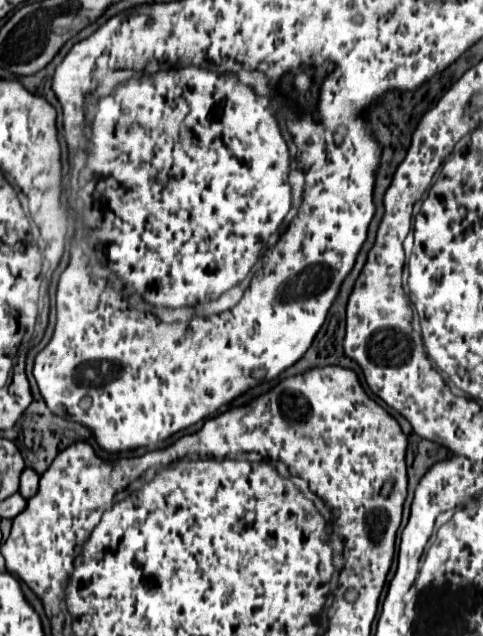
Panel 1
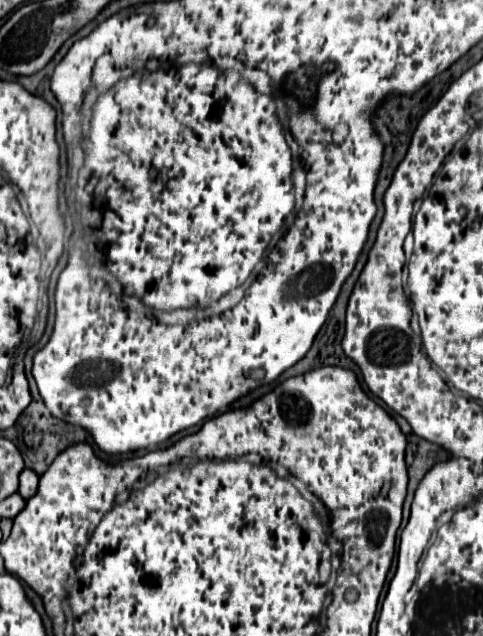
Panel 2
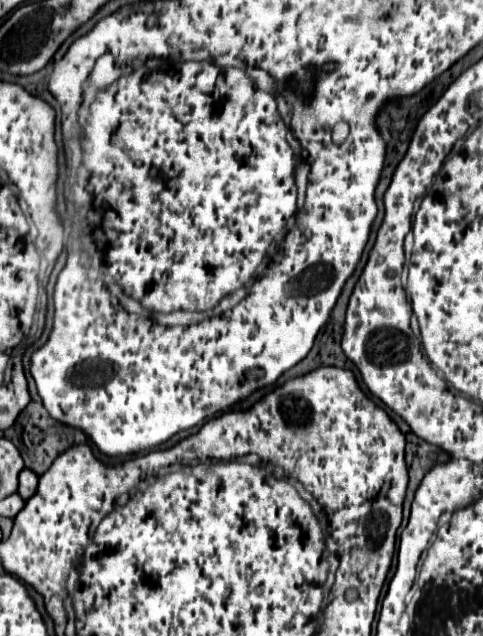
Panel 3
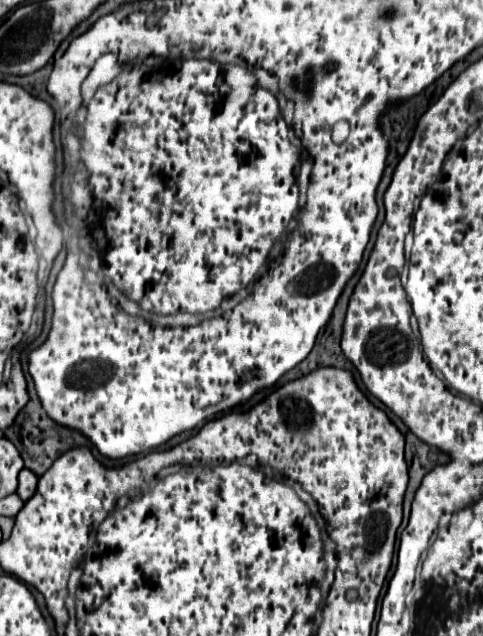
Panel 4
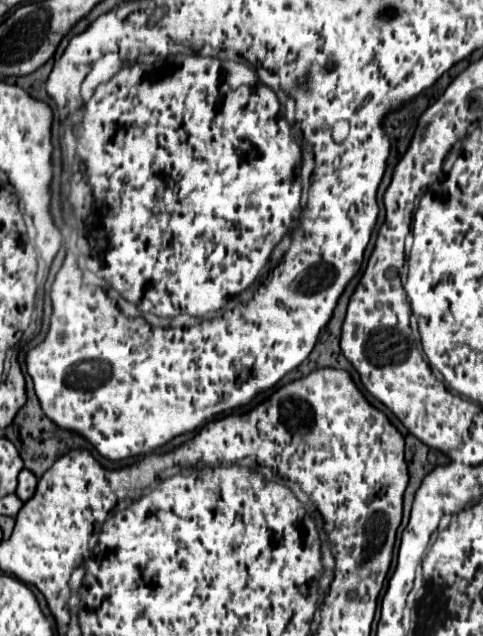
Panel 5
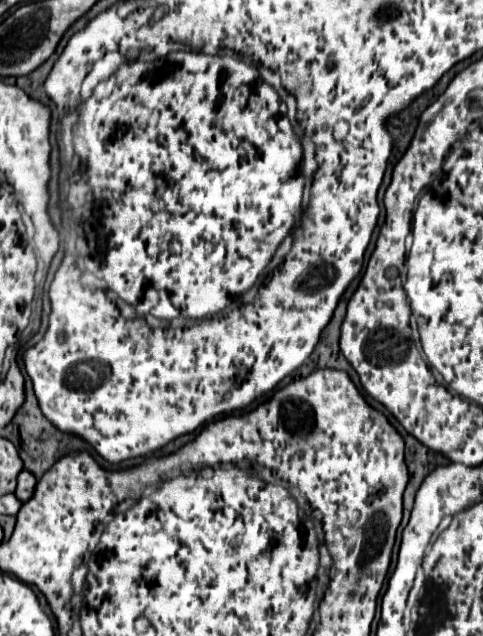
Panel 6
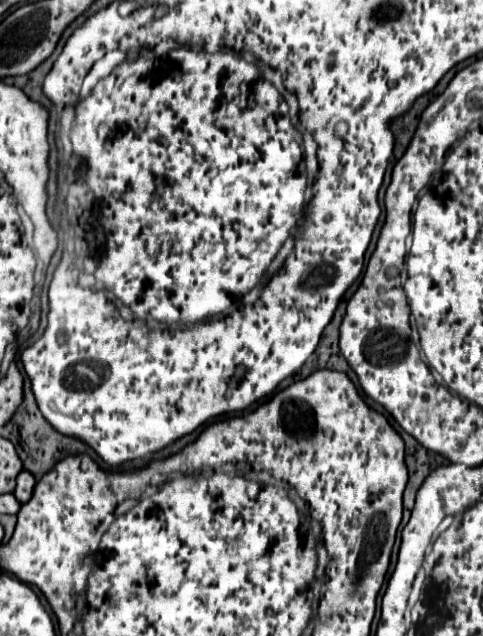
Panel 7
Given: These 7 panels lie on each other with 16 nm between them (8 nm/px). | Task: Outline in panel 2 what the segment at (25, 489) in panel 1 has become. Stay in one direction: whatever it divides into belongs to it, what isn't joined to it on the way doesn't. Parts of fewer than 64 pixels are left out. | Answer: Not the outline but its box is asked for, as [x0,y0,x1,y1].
[18,468,38,500]

